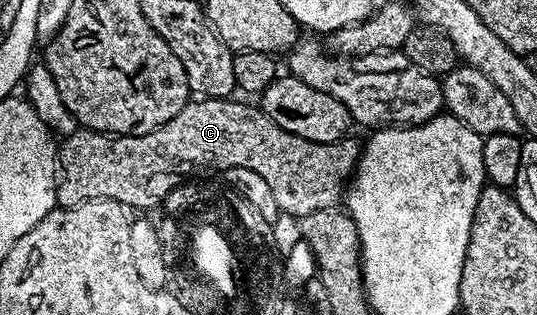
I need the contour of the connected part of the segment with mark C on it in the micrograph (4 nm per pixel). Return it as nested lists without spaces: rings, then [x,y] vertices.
[[[204,96],[188,101],[187,106],[173,116],[173,120],[144,134],[112,136],[100,134],[97,130],[76,129],[75,133],[66,135],[58,147],[56,203],[60,207],[76,206],[94,198],[108,198],[117,200],[122,206],[136,206],[139,212],[147,212],[155,202],[155,190],[151,187],[154,178],[163,178],[166,174],[191,174],[194,170],[222,172],[229,168],[249,168],[265,179],[265,184],[269,184],[282,213],[300,219],[309,216],[309,212],[321,212],[340,205],[351,175],[359,164],[361,146],[358,141],[355,143],[351,136],[344,136],[338,142],[329,144],[305,140],[273,124],[273,120],[269,120],[258,105],[246,106],[243,102],[233,101],[230,97]]]

